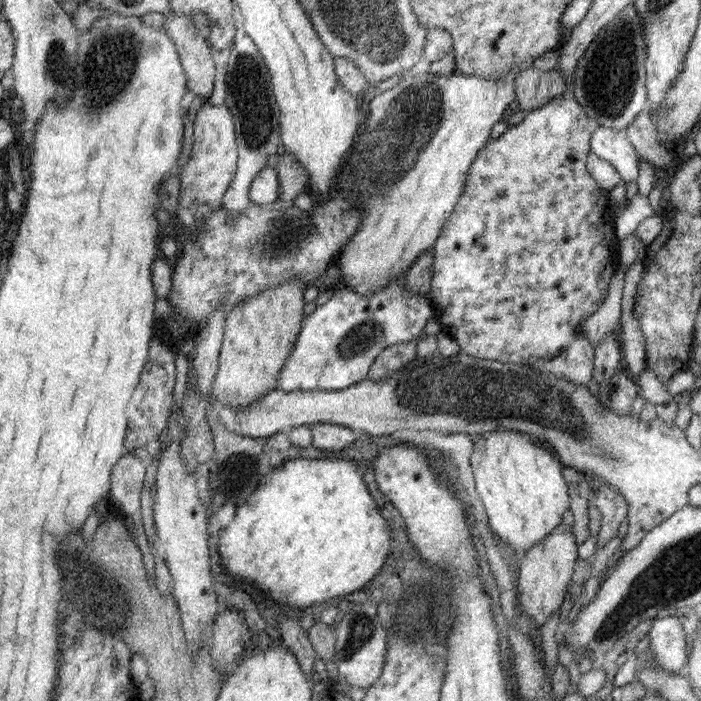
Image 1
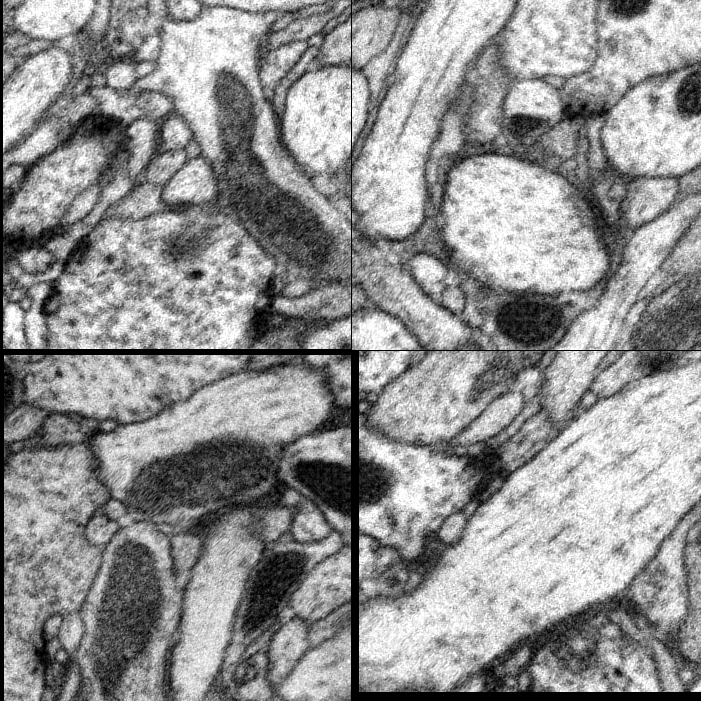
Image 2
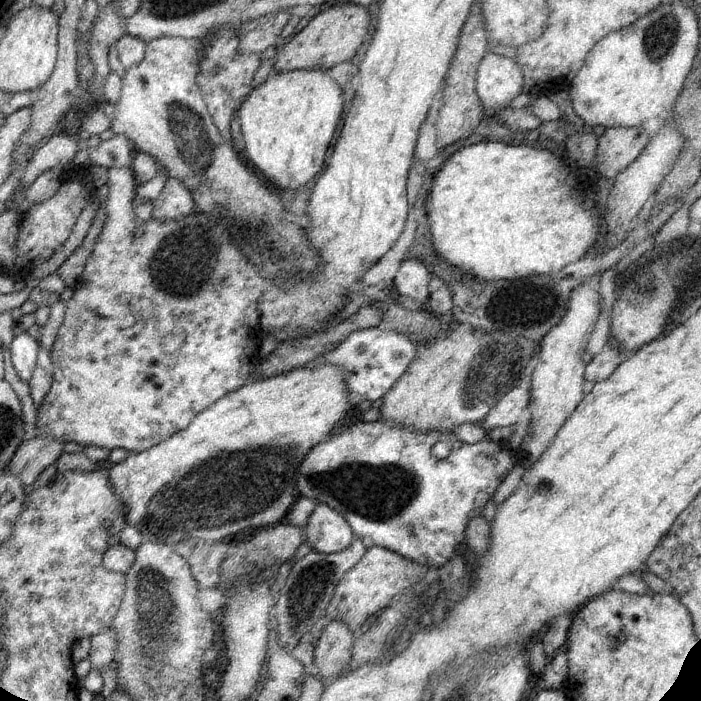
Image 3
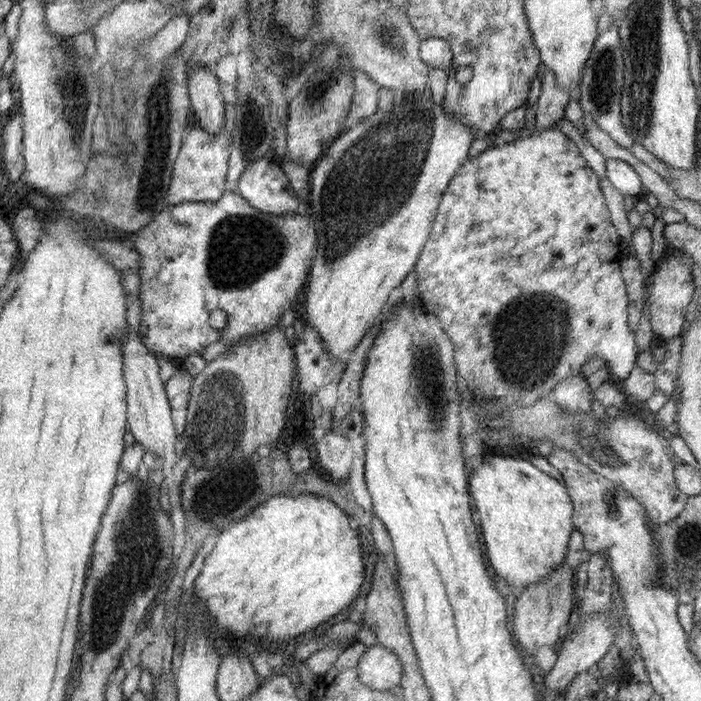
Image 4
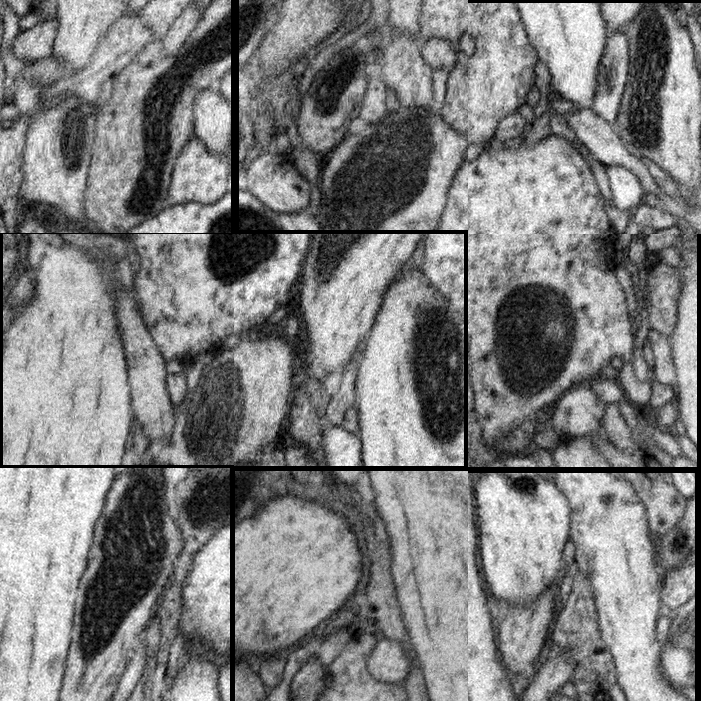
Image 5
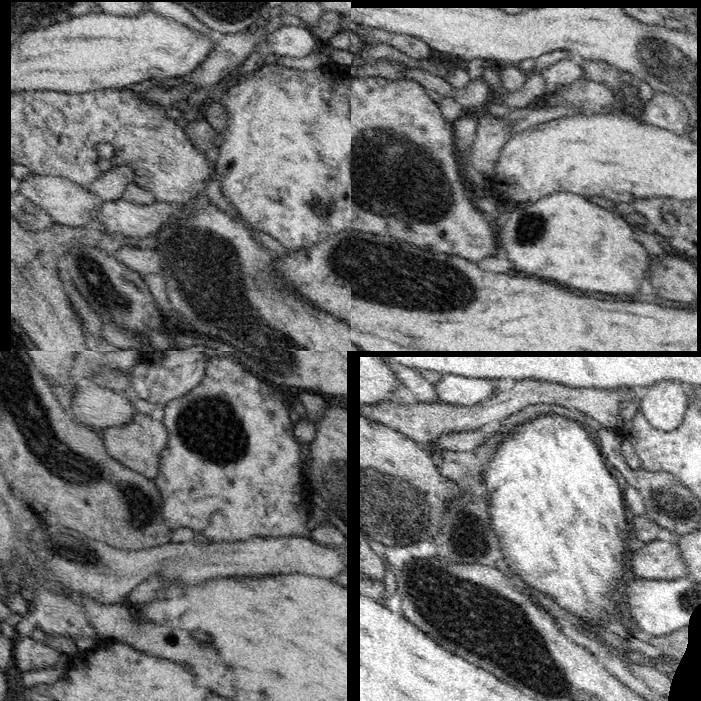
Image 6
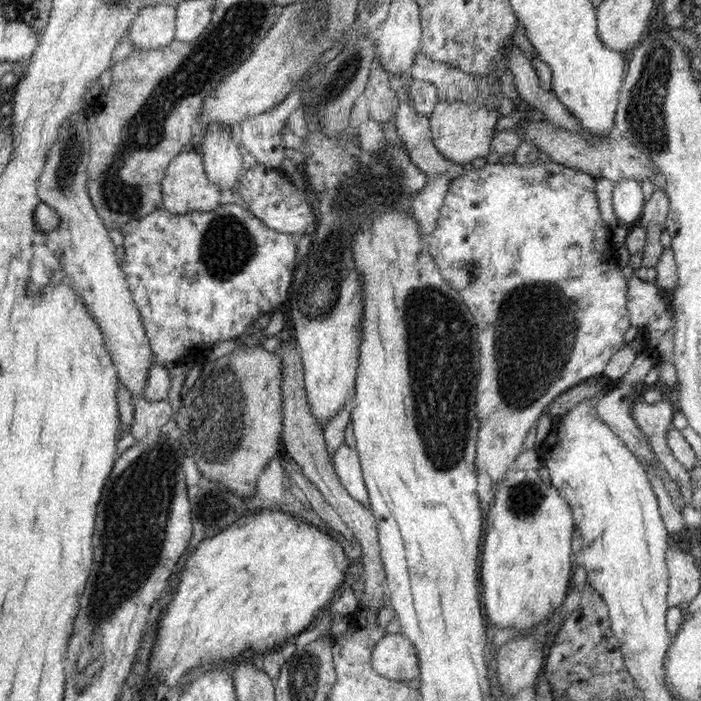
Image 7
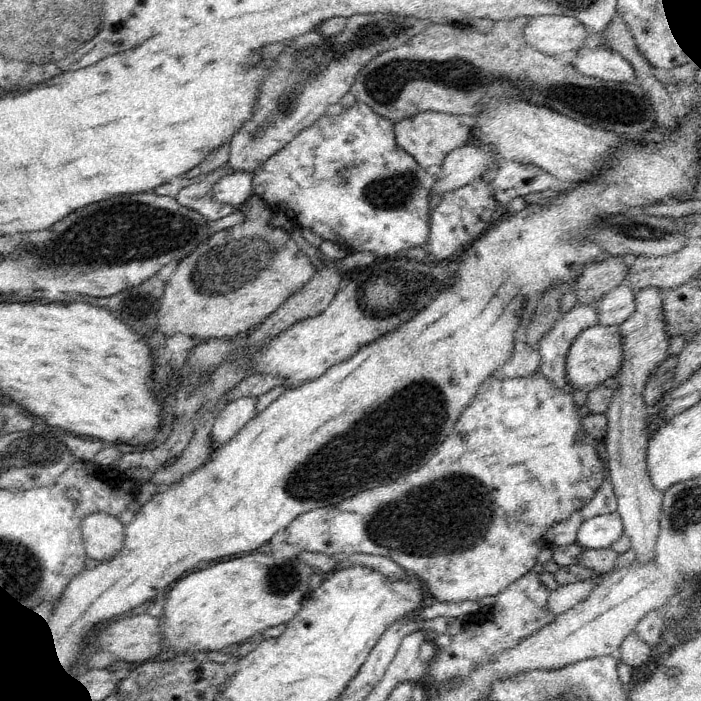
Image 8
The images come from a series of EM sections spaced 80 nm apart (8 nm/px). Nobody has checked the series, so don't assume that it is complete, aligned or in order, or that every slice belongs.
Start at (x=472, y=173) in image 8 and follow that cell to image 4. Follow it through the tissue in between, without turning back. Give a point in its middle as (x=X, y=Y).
(x=208, y=102)

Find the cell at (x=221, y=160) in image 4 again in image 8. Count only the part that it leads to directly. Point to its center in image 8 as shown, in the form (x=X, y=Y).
(x=428, y=137)

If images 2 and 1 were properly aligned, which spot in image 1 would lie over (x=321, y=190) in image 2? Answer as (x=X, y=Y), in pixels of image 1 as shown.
(x=474, y=437)

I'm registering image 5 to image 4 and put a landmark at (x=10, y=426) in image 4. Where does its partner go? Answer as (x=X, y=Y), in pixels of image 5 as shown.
(x=16, y=436)

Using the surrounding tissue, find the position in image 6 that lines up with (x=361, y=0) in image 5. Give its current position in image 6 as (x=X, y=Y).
(x=33, y=241)

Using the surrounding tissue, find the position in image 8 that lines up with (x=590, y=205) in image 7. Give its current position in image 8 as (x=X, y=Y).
(x=585, y=499)

